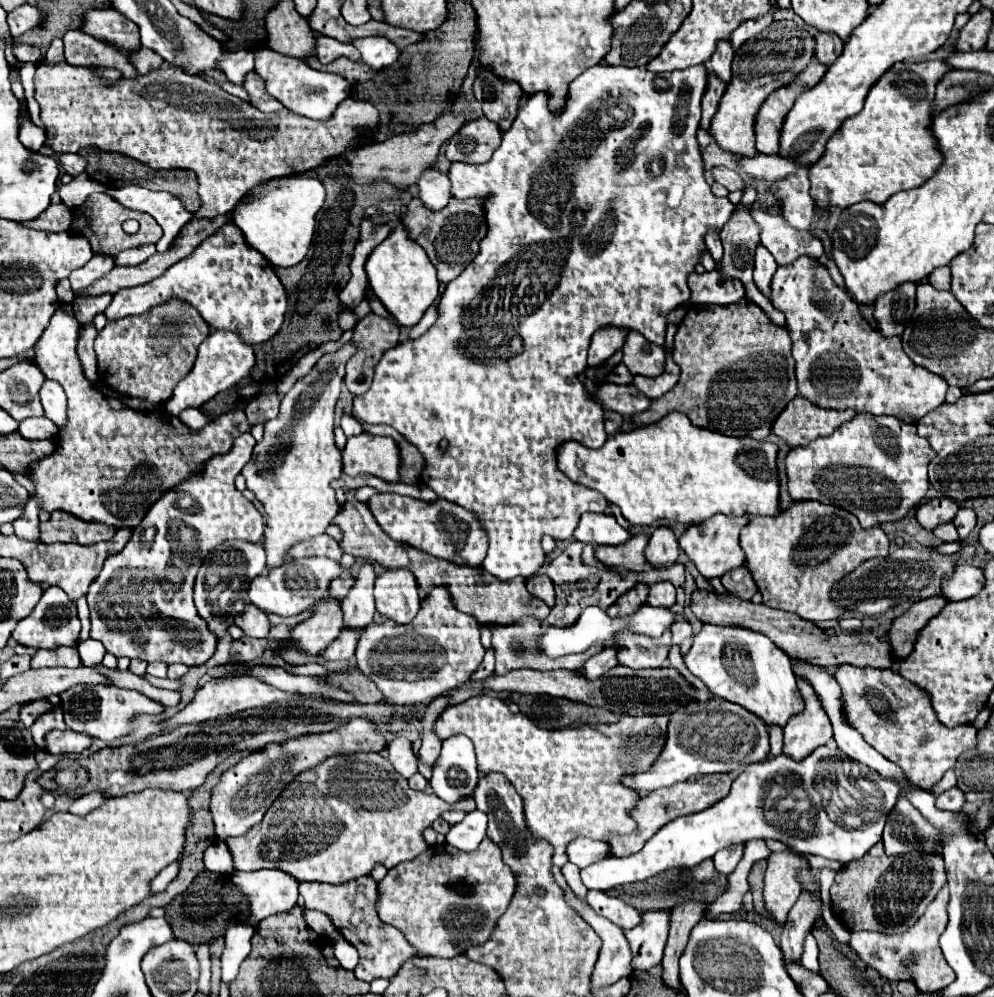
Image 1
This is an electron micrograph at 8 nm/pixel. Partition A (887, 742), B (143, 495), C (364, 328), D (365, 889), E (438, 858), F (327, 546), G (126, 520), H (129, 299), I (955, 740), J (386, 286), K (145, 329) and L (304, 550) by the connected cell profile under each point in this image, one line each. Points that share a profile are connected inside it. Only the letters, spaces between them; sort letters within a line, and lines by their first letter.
A I
B G
C
D
E
F L
H
J
K

